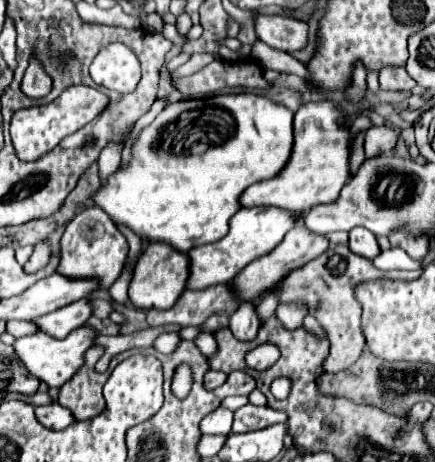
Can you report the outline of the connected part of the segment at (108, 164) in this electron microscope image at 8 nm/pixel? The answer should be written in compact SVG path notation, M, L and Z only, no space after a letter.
M130 125L130 131L128 131L128 135L126 135L126 139L122 143L116 143L116 141L114 141L114 145L108 143L106 149L100 153L98 163L100 163L100 181L102 183L106 183L106 177L118 169L120 159L122 159L122 151L124 151L124 147L126 147L132 131L134 131L134 125Z

